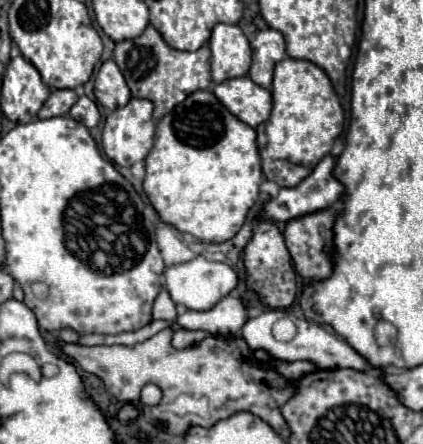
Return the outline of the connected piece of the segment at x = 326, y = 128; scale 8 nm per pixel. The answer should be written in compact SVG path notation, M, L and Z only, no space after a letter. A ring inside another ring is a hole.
M290 57L282 59L274 69L272 103L270 119L256 127L262 173L280 187L294 187L312 173L324 155L330 153L334 139L342 133L342 105L338 119L338 95L334 93L328 75L310 61Z

